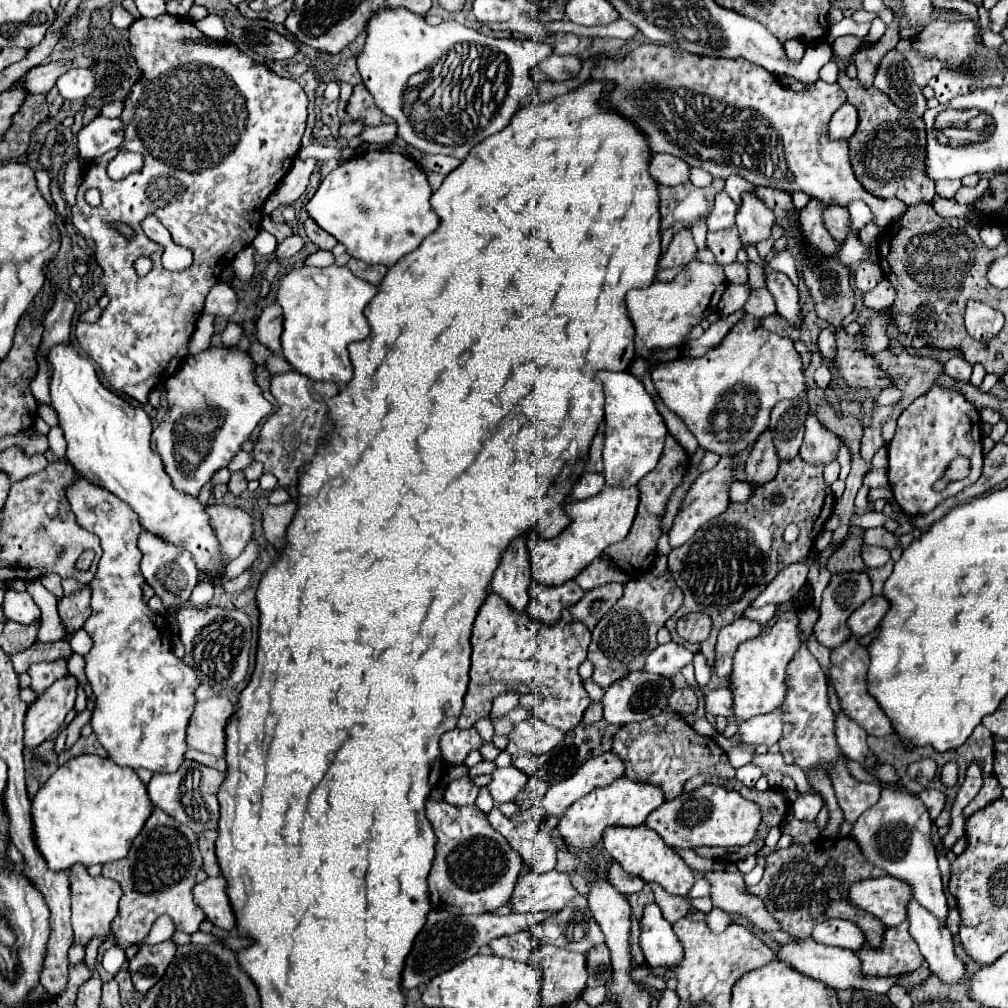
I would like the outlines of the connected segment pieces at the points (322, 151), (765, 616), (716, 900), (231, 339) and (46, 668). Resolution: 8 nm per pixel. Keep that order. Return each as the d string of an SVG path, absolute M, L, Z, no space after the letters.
M312 144L303 146L298 152L297 157L300 159L315 158L320 161L328 161L330 159L340 160L341 152L337 148Z
M765 605L761 609L755 609L755 607L749 607L749 611L745 611L745 617L749 619L757 619L761 625L765 625L775 613L775 605Z
M719 871L719 873L709 873L705 877L713 885L711 887L713 907L743 915L765 931L781 931L777 927L777 921L769 915L769 911L765 911L765 905L761 903L761 899L757 899L755 895L749 895L747 885L743 881L743 873Z
M227 323L225 331L223 331L223 345L233 347L241 341L241 337L245 335L245 329L241 323Z
M55 661L55 663L37 663L27 673L31 677L31 691L39 697L53 681L67 675L67 661Z

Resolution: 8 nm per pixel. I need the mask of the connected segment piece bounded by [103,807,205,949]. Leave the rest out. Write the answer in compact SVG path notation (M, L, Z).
M157 807L147 819L143 831L133 841L129 855L117 863L103 865L103 875L119 881L123 889L123 897L119 901L119 915L111 927L117 939L117 947L127 949L131 945L143 943L149 935L151 925L161 915L169 915L175 927L185 933L199 931L205 913L201 913L201 907L193 903L193 887L195 875L201 865L203 859L193 829L177 823L171 815L165 815Z

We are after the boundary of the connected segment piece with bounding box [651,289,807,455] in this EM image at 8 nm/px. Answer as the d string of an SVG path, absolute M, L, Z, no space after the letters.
M753 289L745 307L747 311L745 319L741 319L727 335L725 339L713 347L703 357L679 357L673 363L655 365L653 369L653 385L661 397L661 401L689 427L689 431L697 437L699 445L707 451L715 451L717 455L737 455L749 445L755 443L755 439L767 429L769 425L769 409L779 399L797 399L805 397L805 377L803 377L803 361L797 349L793 347L789 337L779 337L775 333L769 333L759 325L757 317L769 316L776 312L773 303L773 295L769 295L767 289Z

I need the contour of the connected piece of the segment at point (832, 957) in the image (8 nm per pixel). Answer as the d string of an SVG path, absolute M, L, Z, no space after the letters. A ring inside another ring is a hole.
M811 937L809 939L801 939L799 943L787 943L781 947L781 953L777 953L777 959L789 963L793 969L797 969L803 975L809 975L813 979L819 979L823 983L827 983L833 989L864 989L874 993L885 994L890 988L890 978L885 977L865 977L861 975L861 961L857 959L857 953L849 951L849 949L839 949L839 947L827 947L827 945L819 945L815 943Z

